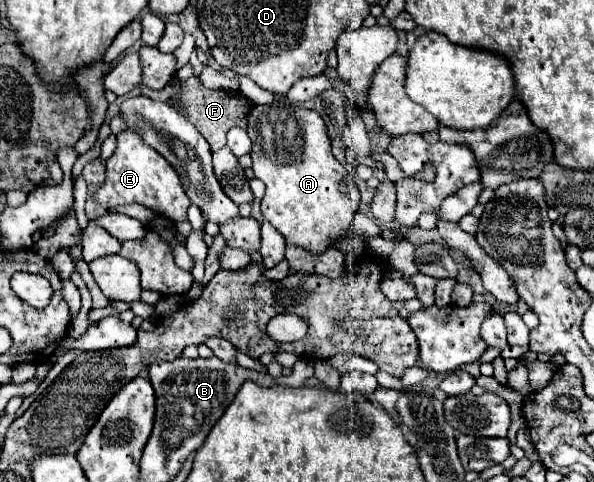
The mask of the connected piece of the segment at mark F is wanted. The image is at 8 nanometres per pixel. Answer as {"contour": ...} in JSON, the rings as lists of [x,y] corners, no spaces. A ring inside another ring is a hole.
{"contour":[[[190,77],[188,81],[182,81],[182,85],[166,85],[160,91],[152,91],[148,87],[140,87],[140,91],[156,101],[166,103],[180,103],[186,111],[186,119],[196,125],[196,129],[202,133],[202,137],[208,141],[212,151],[218,151],[226,145],[226,133],[232,127],[248,127],[248,113],[252,111],[252,103],[248,97],[240,95],[240,91],[224,91],[224,89],[208,89],[200,83],[198,77]]]}

